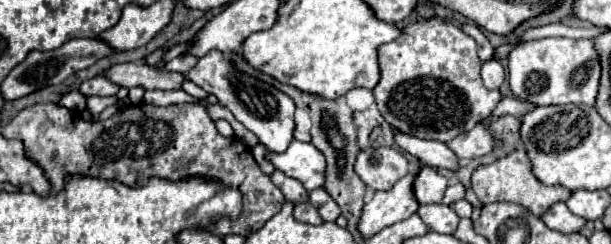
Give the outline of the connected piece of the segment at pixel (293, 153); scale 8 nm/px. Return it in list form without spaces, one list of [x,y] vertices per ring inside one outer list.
[[[292,140],[280,154],[266,152],[266,160],[286,176],[300,180],[308,192],[324,184],[324,156],[312,144]]]

